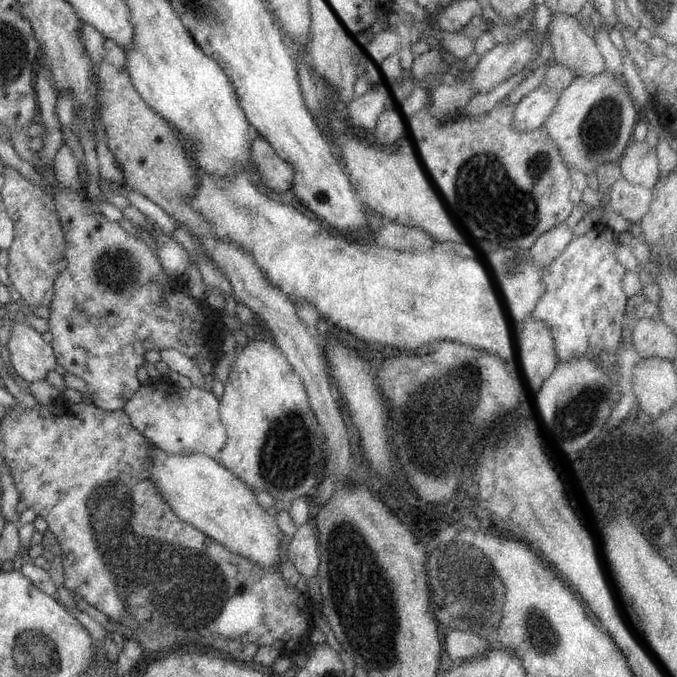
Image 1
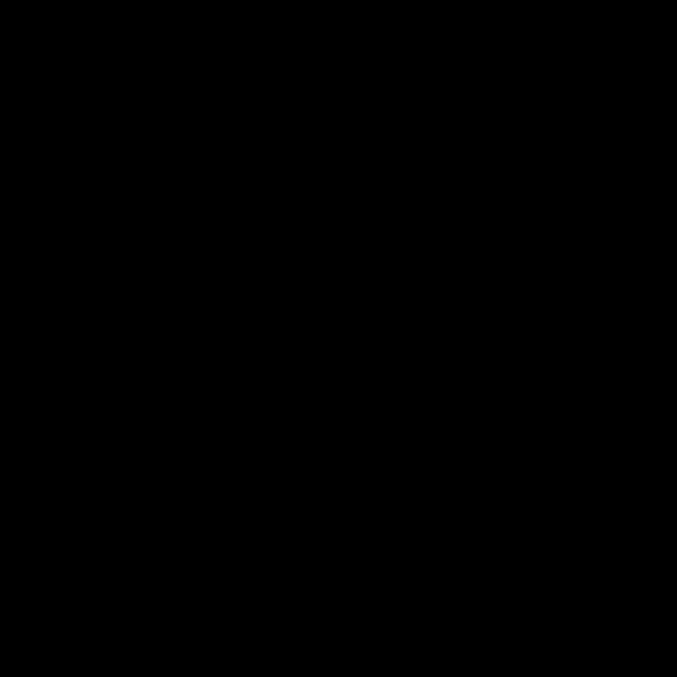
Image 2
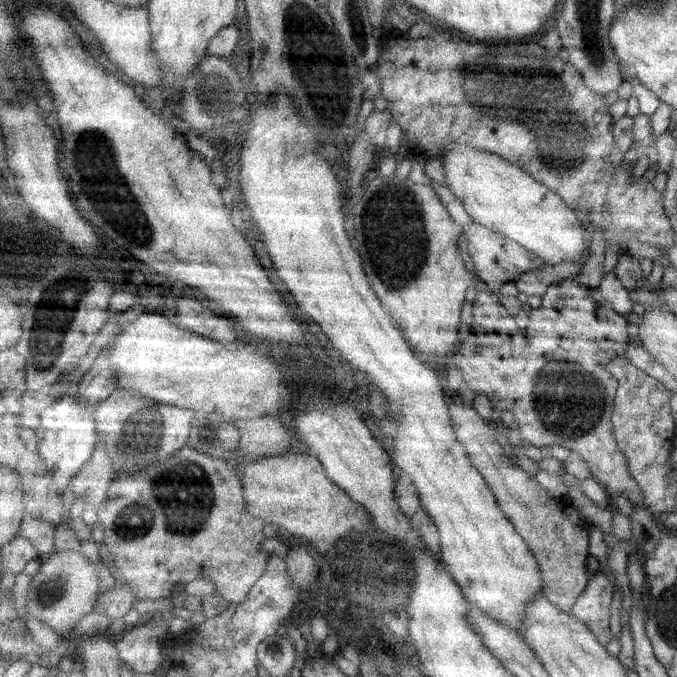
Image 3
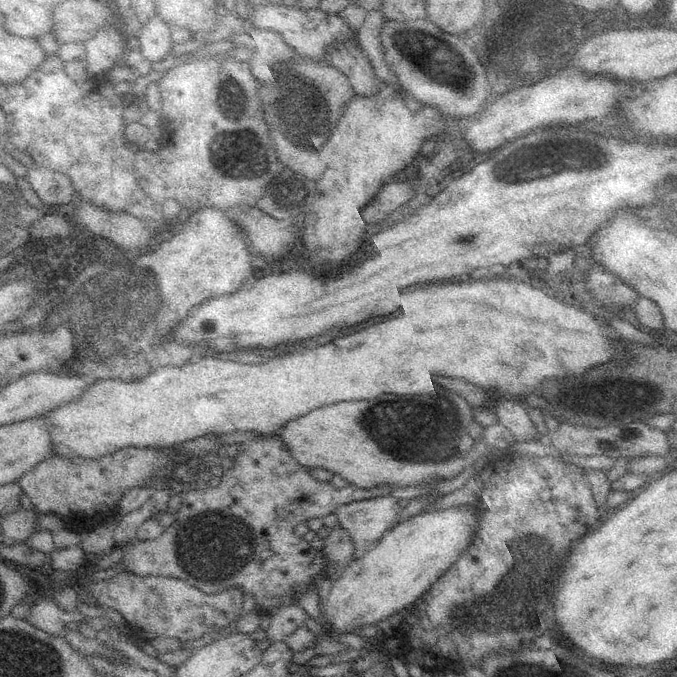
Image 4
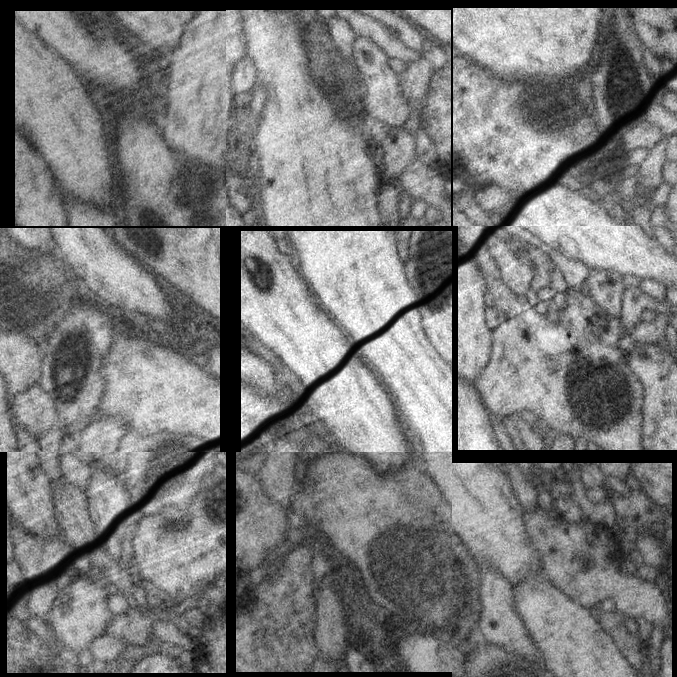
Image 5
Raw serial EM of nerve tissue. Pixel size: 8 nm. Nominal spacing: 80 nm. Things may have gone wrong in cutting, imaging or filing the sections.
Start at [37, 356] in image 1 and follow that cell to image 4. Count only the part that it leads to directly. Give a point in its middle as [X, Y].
[231, 657]

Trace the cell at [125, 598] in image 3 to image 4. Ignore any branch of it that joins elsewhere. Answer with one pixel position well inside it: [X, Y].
[156, 45]

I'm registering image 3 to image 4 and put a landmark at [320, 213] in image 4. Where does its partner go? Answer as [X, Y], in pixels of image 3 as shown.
[218, 402]

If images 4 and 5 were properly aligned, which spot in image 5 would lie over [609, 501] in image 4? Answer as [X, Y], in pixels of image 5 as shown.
[437, 50]

